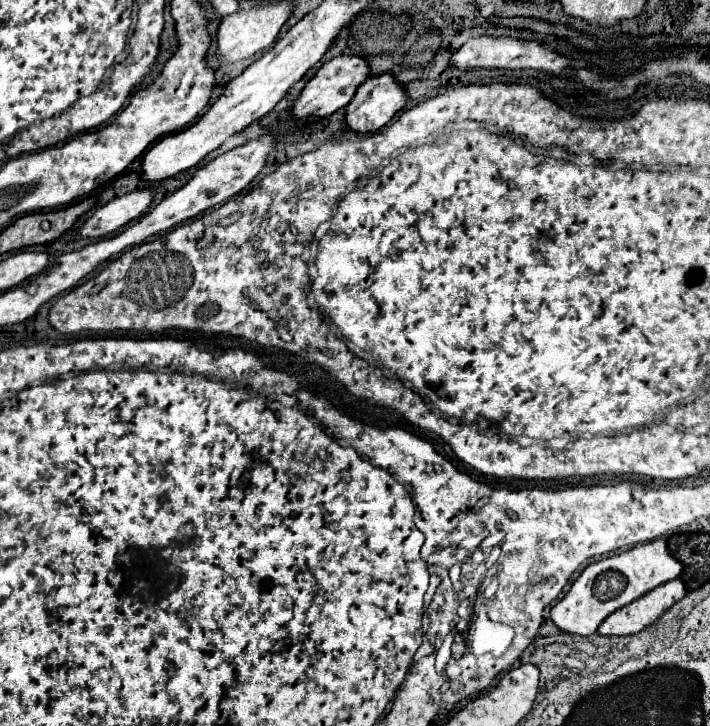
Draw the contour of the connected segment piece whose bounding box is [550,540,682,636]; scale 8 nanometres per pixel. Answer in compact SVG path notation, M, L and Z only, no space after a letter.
M654 540L654 542L634 546L618 556L608 556L606 560L594 562L588 568L584 568L584 572L564 594L564 598L552 606L550 618L560 630L568 634L590 636L612 612L634 602L636 598L644 596L656 586L678 578L680 572L682 572L682 564L670 556L666 540Z

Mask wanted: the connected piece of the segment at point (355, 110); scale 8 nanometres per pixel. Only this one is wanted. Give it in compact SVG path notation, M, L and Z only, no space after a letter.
M392 72L370 76L346 106L346 124L354 132L380 130L408 102L404 84L396 84Z

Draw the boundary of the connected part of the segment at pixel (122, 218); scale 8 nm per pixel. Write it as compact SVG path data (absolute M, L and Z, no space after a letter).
M152 188L134 190L120 198L110 200L106 206L100 206L80 228L82 238L100 238L108 232L114 232L132 220L138 220L146 208L152 204L156 192Z

